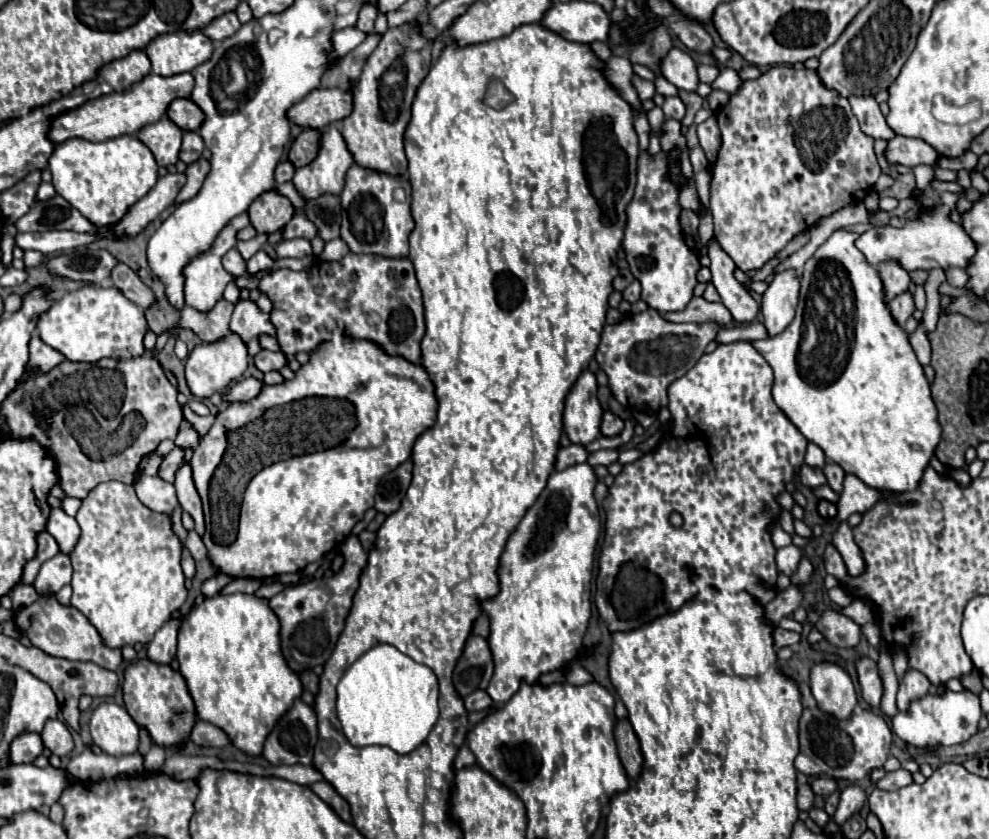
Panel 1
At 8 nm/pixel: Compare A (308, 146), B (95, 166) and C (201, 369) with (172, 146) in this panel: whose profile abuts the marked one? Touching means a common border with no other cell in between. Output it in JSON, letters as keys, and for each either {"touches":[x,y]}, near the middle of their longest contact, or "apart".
{"A":"apart","B":{"touches":[148,149]},"C":"apart"}

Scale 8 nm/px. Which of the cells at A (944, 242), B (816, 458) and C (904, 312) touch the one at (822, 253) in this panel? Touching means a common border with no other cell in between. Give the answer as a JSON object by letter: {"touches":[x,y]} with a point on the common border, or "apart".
{"A":{"touches":[862,252]},"B":{"touches":[820,449]},"C":{"touches":[892,315]}}

